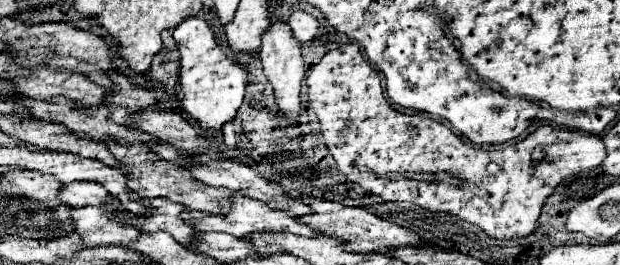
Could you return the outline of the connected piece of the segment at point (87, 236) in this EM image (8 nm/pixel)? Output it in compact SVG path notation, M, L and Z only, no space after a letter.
M83 207L73 209L71 219L75 221L75 231L83 237L83 245L131 245L141 231L133 225L123 225L113 221L109 213L101 213L99 207Z

